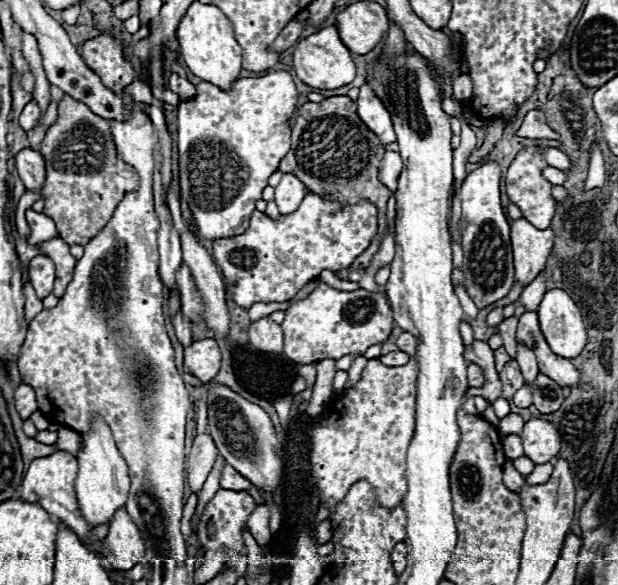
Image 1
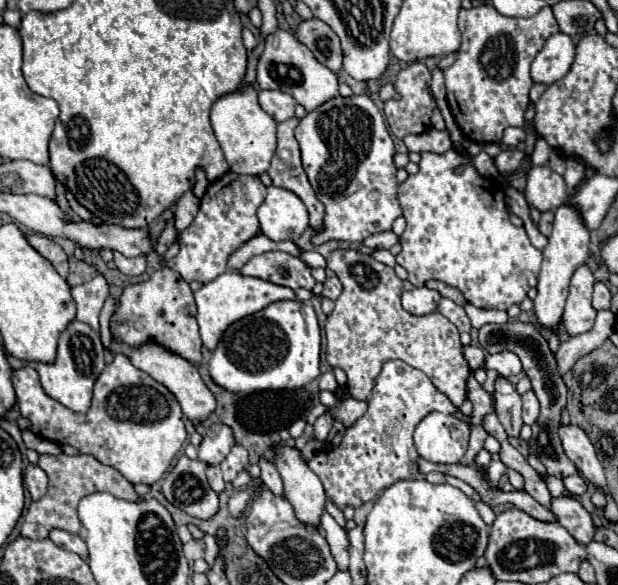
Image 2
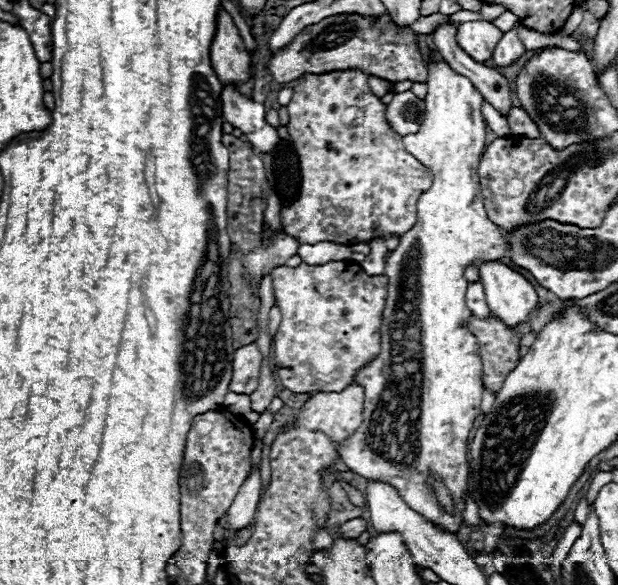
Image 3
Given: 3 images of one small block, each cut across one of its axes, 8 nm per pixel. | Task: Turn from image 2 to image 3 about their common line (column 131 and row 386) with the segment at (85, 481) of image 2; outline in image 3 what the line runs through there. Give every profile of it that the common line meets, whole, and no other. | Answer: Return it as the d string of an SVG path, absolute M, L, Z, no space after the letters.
M492 312L488 320L480 320L472 314L466 326L476 336L480 348L482 386L496 394L508 372L520 362L520 334Z

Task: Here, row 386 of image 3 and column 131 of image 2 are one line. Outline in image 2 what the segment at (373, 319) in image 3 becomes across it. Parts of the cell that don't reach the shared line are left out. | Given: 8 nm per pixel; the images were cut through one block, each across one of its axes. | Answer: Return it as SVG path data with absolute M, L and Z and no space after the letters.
M164 266L162 270L154 272L150 280L126 286L118 302L120 306L114 310L110 320L110 330L116 340L122 340L130 346L140 346L148 338L154 338L158 344L166 346L172 352L178 352L186 360L194 364L200 362L202 340L196 324L196 304L190 286L182 276L178 276L178 272Z

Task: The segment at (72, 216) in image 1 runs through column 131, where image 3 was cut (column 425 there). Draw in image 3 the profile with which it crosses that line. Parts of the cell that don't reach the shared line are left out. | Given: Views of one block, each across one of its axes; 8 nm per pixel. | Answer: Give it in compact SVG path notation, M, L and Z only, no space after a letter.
M360 70L304 74L292 86L294 86L294 94L292 94L292 100L288 102L288 116L290 116L288 134L294 142L296 152L298 152L302 184L300 184L298 198L292 204L282 206L282 210L280 210L282 230L288 232L288 236L296 236L296 240L300 240L300 244L316 244L320 240L328 240L328 242L336 242L336 244L348 244L348 246L360 244L360 242L370 242L374 238L386 240L390 236L406 234L416 224L416 202L422 196L422 192L426 192L432 186L432 174L428 172L428 168L424 168L424 164L420 164L410 152L404 150L402 136L398 132L392 132L392 128L386 120L386 104L376 94L372 94L372 90L368 88L368 76L364 76L364 72L360 72Z

